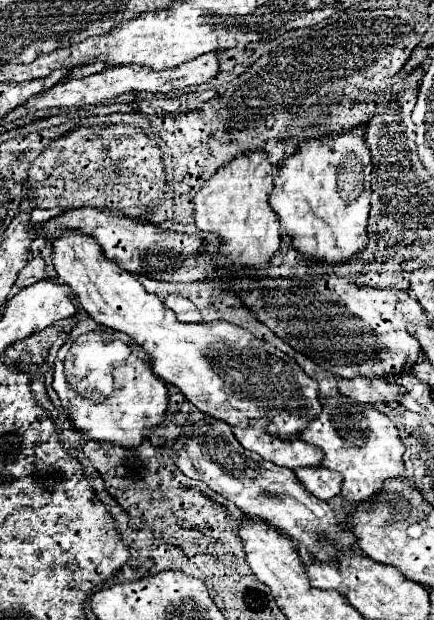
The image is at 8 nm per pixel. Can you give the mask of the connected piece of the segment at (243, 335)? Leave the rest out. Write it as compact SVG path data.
M74 230L64 232L60 238L52 242L52 264L58 272L58 278L76 292L78 296L76 300L80 302L82 310L98 324L104 324L108 328L114 328L134 338L134 342L140 344L150 354L154 374L164 382L178 386L182 394L200 412L214 416L218 420L224 420L232 428L234 426L246 428L252 416L266 416L270 420L268 432L282 440L300 436L300 430L306 428L306 424L310 424L312 418L320 412L318 384L310 376L306 376L306 372L302 372L302 368L298 368L298 364L290 356L280 352L276 346L260 338L254 338L254 334L230 322L208 322L208 324L178 322L174 312L166 308L158 300L158 296L148 294L132 274L120 268L118 262L106 258L100 244L92 236L86 236Z

